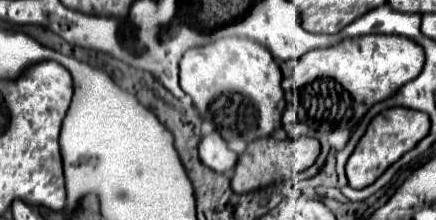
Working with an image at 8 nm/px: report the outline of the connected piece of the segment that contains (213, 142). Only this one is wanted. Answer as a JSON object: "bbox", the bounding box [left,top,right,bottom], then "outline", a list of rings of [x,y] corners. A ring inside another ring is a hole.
{"bbox":[199,132,239,174],"outline":[[[213,132],[199,142],[199,158],[215,172],[229,174],[235,168],[239,156],[233,150],[229,150],[227,142],[217,132]]]}

